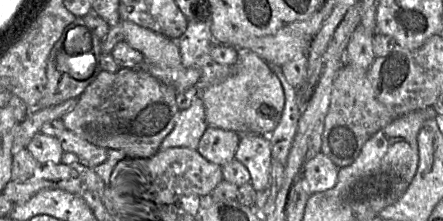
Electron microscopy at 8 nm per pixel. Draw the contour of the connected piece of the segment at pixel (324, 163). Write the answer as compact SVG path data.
M318 153L303 167L303 187L310 194L329 190L337 183L338 171L339 167L326 155Z

